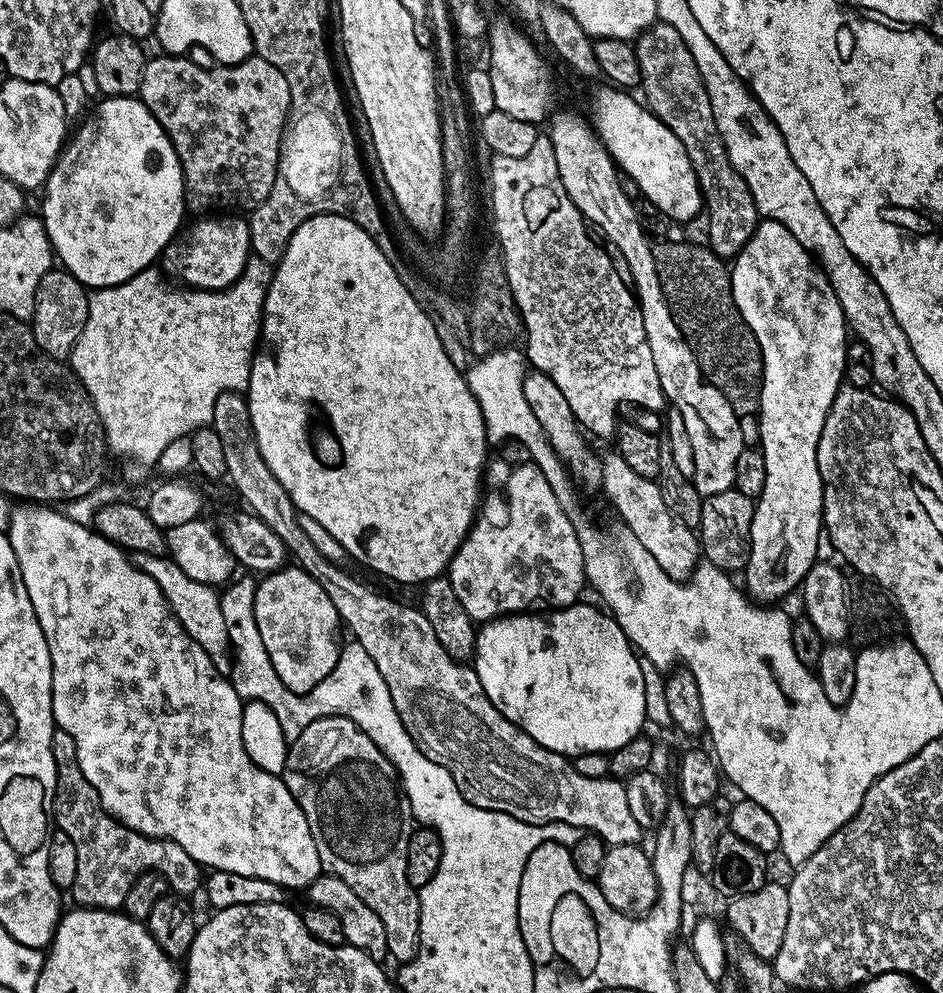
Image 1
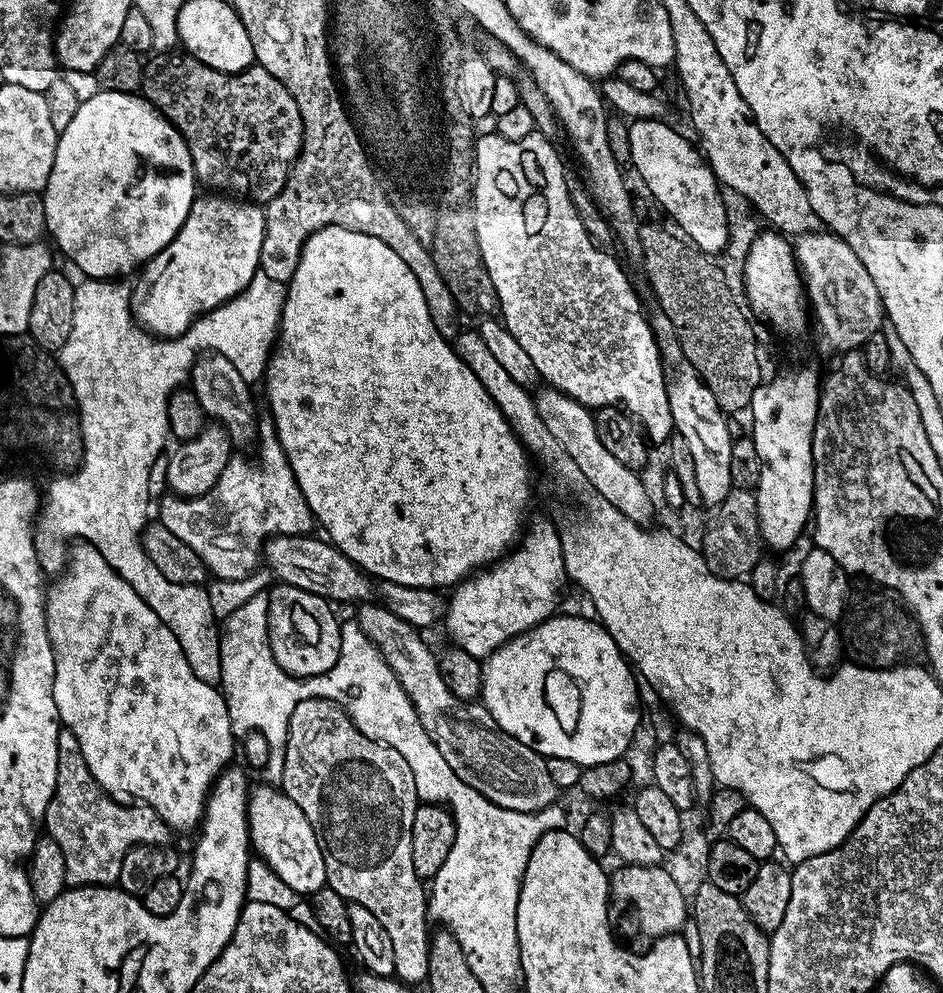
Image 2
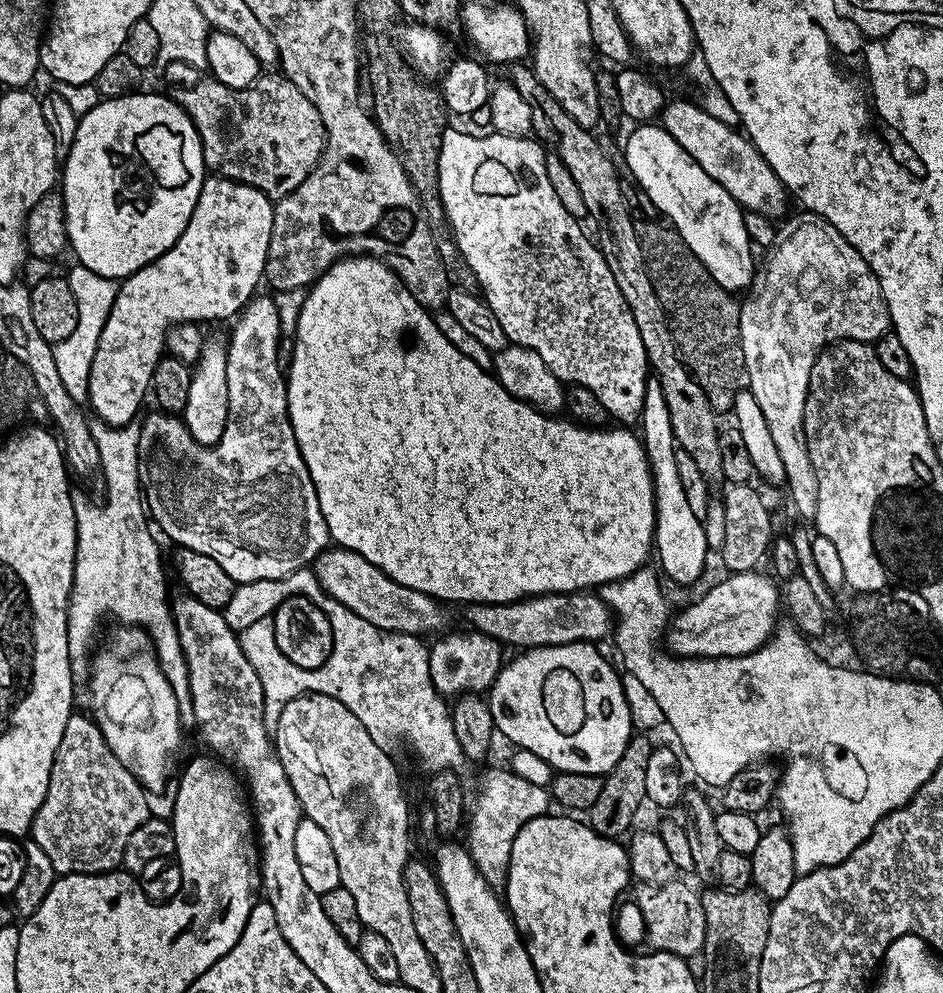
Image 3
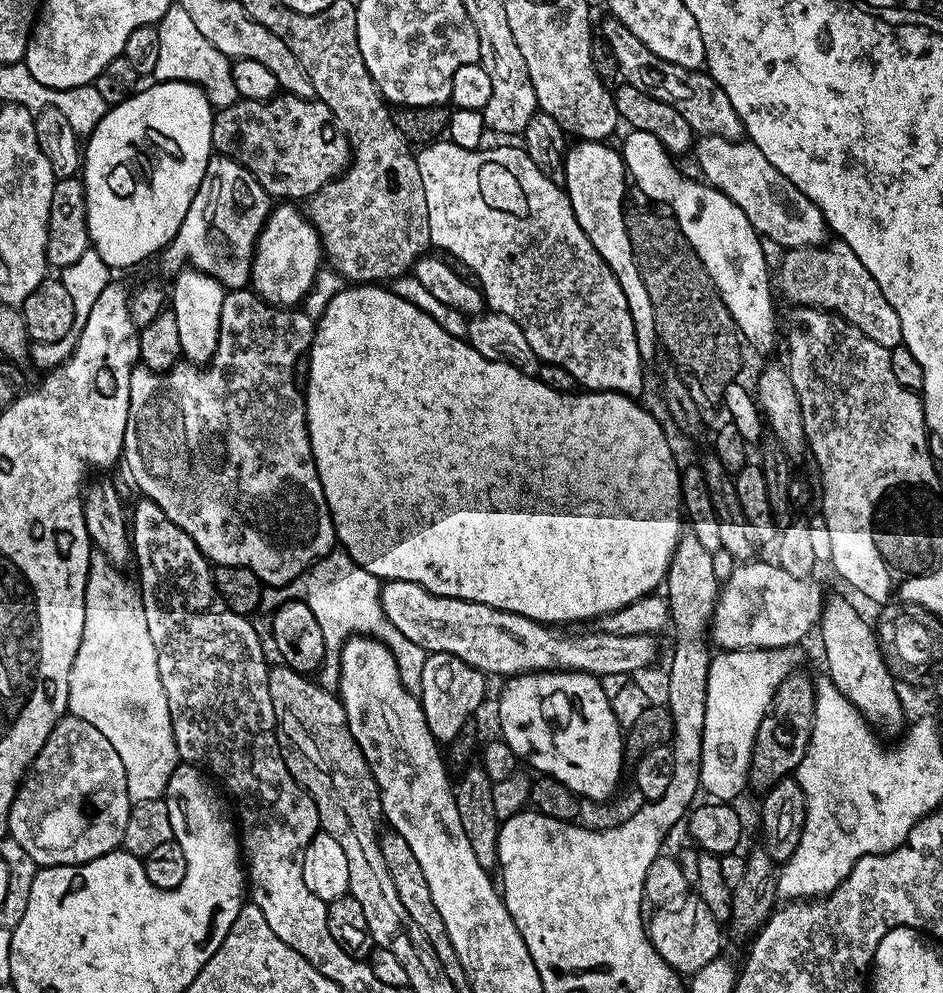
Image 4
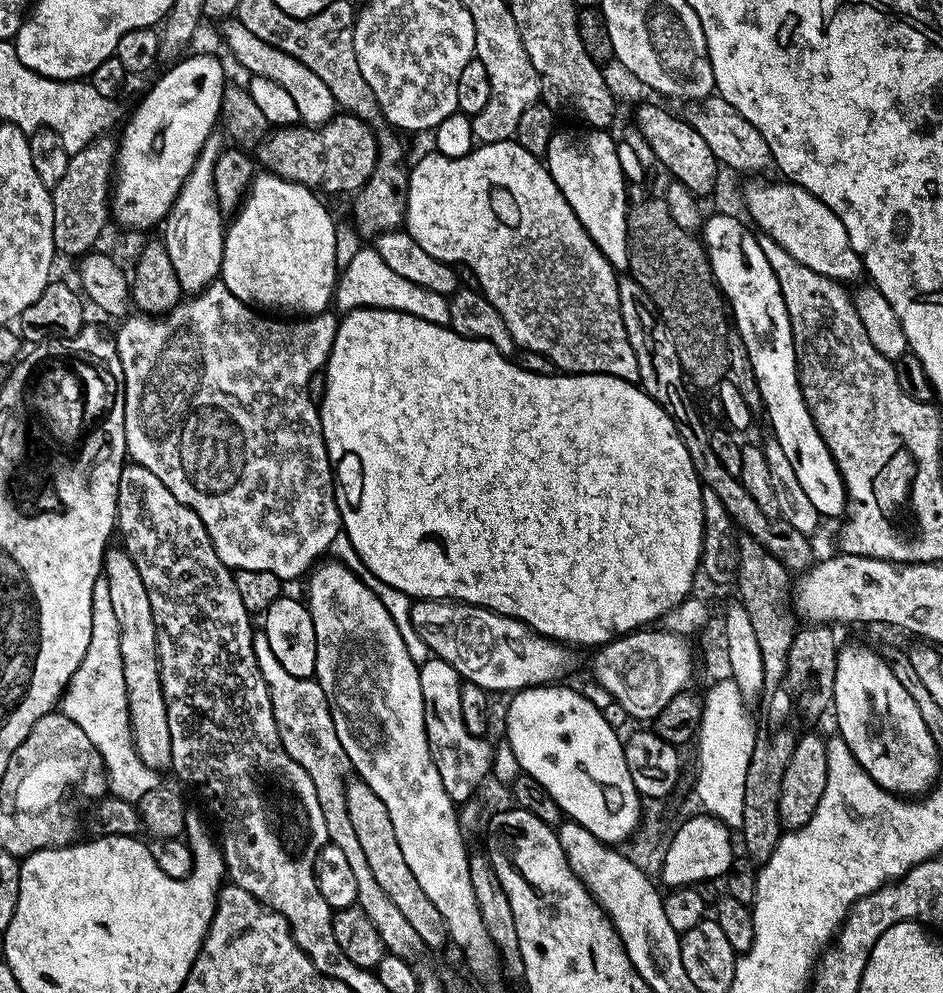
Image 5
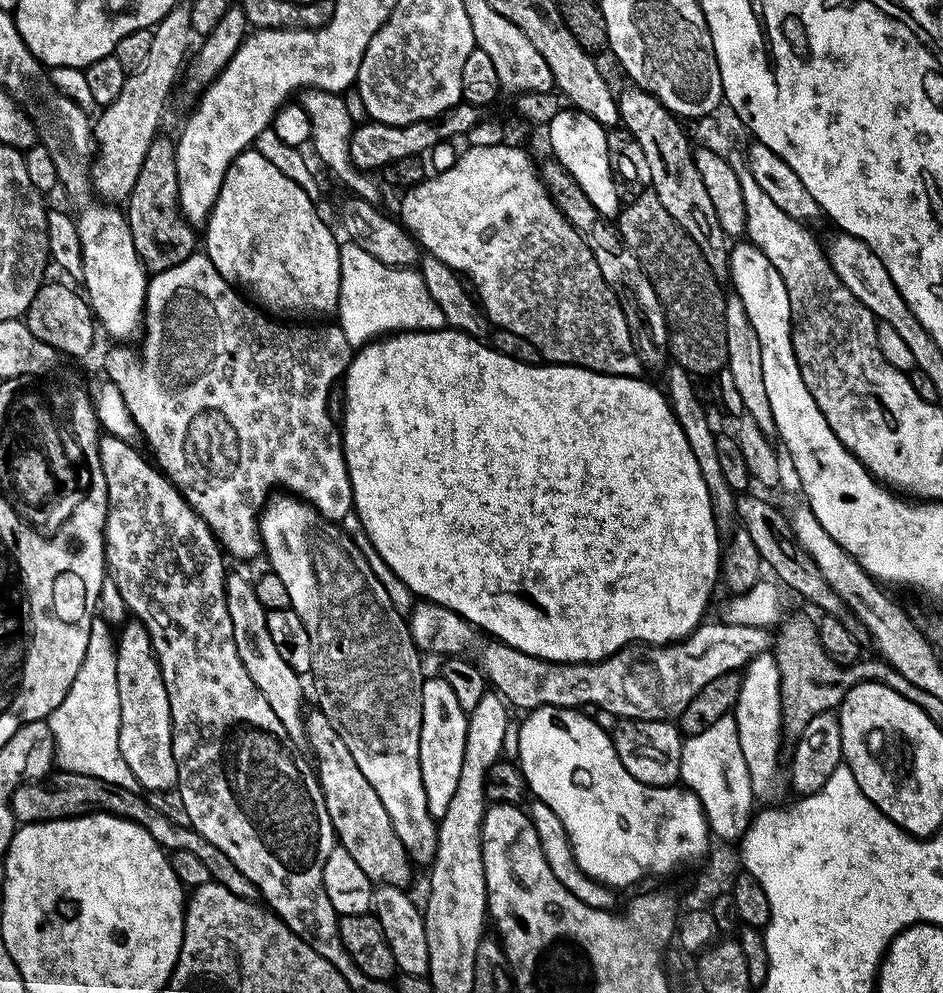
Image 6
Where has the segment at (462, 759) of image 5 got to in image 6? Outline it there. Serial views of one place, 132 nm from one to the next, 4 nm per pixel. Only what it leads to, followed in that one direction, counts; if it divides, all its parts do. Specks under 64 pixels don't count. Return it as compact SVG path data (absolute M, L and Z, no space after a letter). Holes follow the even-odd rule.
M442 678L425 679L422 686L422 726L420 727L420 765L426 806L439 822L454 799L458 777L462 774L462 756L466 754L468 713L458 706L458 697Z

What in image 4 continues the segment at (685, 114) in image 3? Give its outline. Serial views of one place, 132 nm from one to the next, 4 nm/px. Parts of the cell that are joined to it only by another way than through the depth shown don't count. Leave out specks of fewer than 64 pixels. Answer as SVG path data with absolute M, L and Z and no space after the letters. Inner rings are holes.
M701 135L695 141L695 152L699 175L713 188L729 196L765 241L778 242L784 250L814 248L825 243L826 225L822 210L818 210L818 206L814 206L814 202L810 202L790 178L783 176L758 146L744 138L727 140L721 136Z

